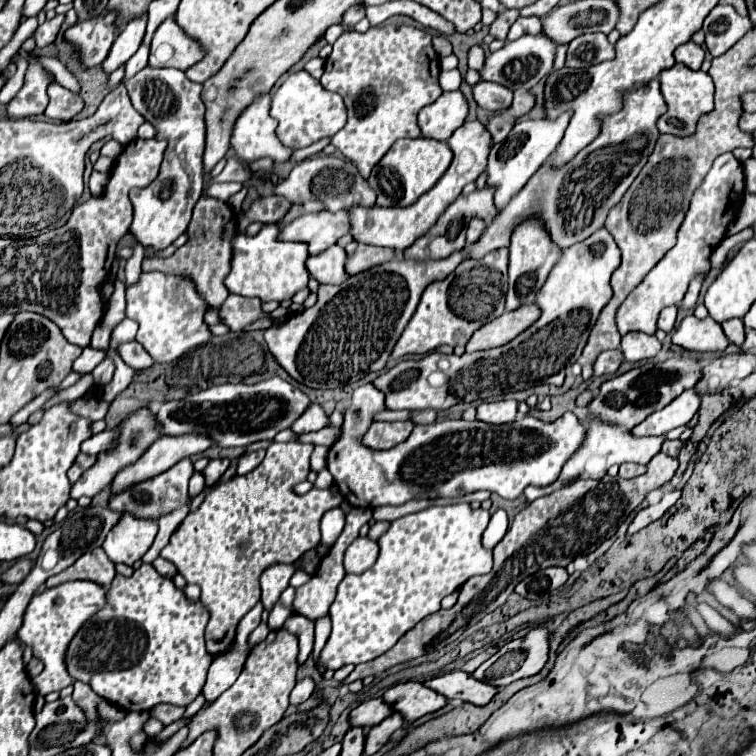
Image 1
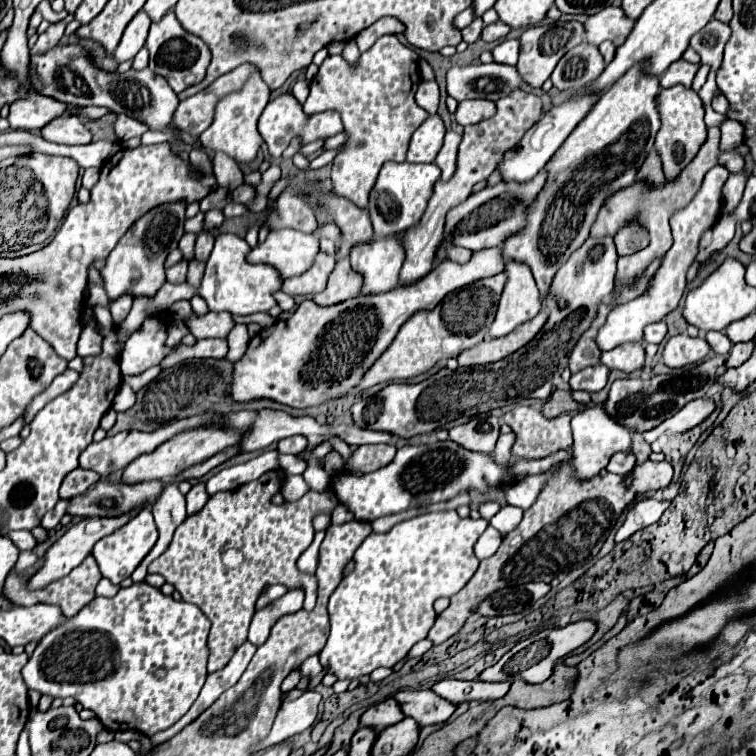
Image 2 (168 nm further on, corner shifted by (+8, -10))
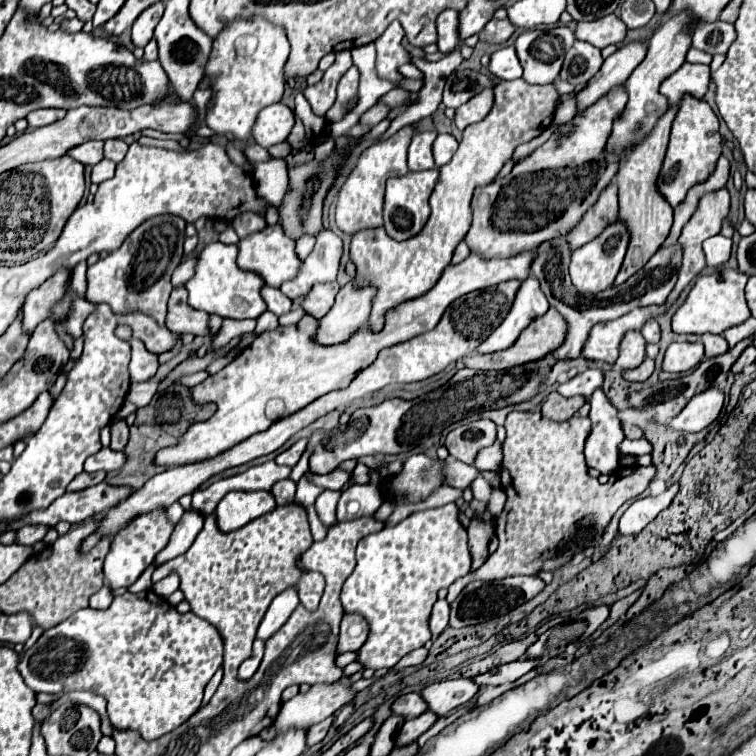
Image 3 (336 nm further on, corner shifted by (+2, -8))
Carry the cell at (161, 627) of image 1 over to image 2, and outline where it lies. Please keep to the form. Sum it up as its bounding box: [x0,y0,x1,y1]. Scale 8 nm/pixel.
[23,582,209,736]

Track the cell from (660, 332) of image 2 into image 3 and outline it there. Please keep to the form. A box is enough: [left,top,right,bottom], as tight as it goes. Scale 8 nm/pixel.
[641,320,661,344]

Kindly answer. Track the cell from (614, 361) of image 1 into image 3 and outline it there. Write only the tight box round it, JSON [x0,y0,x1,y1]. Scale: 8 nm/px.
[557,368,603,398]

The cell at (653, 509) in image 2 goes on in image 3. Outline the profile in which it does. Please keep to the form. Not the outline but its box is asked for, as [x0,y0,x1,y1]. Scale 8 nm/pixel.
[619,484,679,536]

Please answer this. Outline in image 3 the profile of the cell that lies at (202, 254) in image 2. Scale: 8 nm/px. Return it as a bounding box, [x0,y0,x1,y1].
[173,256,197,286]

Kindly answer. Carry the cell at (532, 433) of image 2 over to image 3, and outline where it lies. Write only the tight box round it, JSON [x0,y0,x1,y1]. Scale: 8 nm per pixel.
[447,412,657,602]

